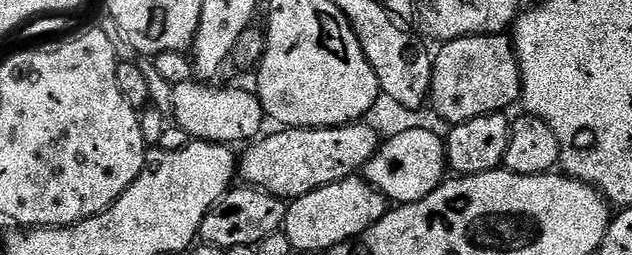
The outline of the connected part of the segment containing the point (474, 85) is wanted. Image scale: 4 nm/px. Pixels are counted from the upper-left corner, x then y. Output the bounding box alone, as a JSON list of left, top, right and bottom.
[430,33,521,124]

